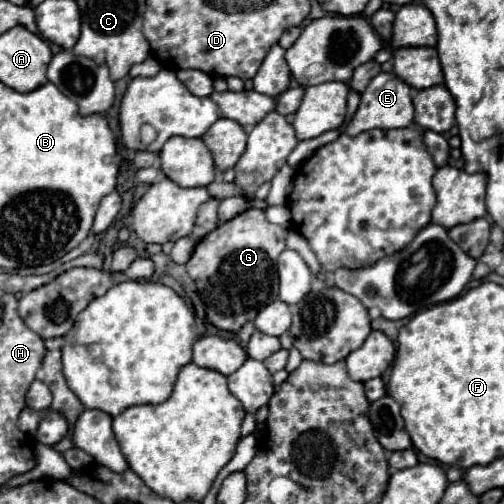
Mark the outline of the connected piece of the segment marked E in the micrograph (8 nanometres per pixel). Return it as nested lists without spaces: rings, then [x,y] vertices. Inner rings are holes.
[[[381,72],[379,76],[375,76],[367,90],[361,94],[361,104],[355,112],[355,116],[351,118],[351,122],[345,124],[343,132],[349,134],[349,136],[357,136],[365,130],[373,130],[373,128],[381,128],[381,130],[387,130],[387,128],[405,128],[413,122],[413,102],[411,102],[411,96],[409,96],[409,86],[397,78],[395,74],[387,74],[387,72]]]

